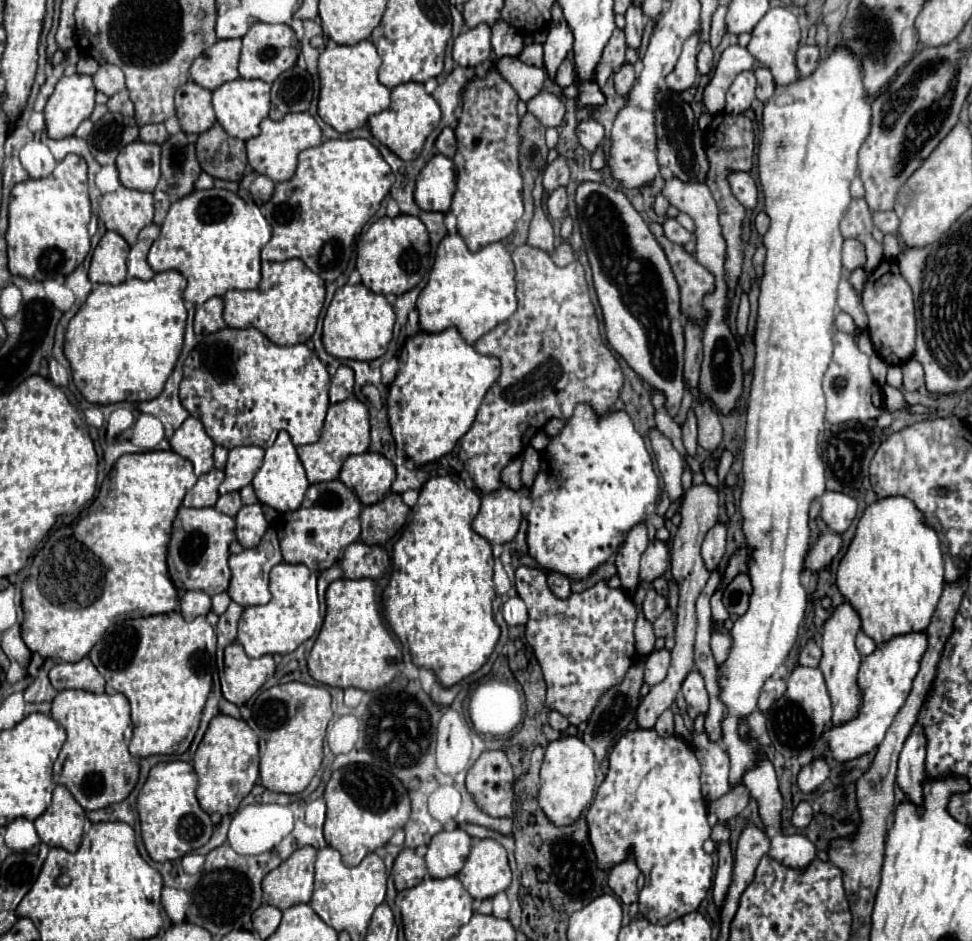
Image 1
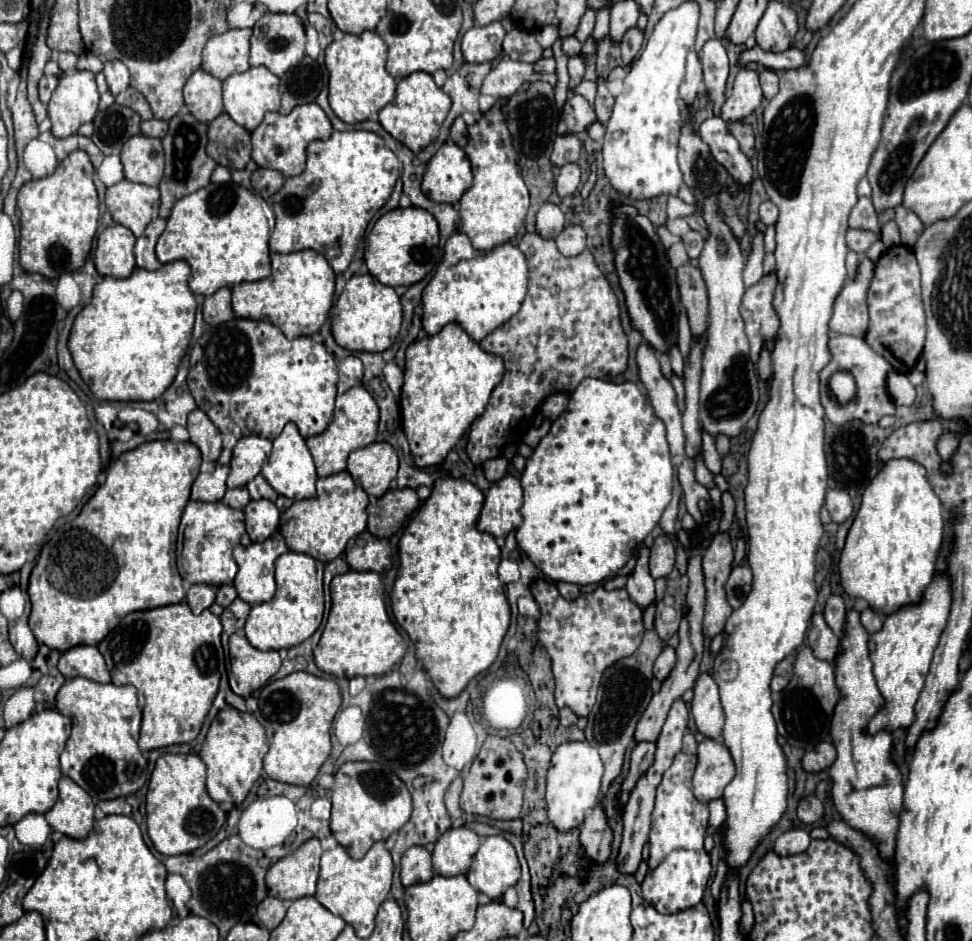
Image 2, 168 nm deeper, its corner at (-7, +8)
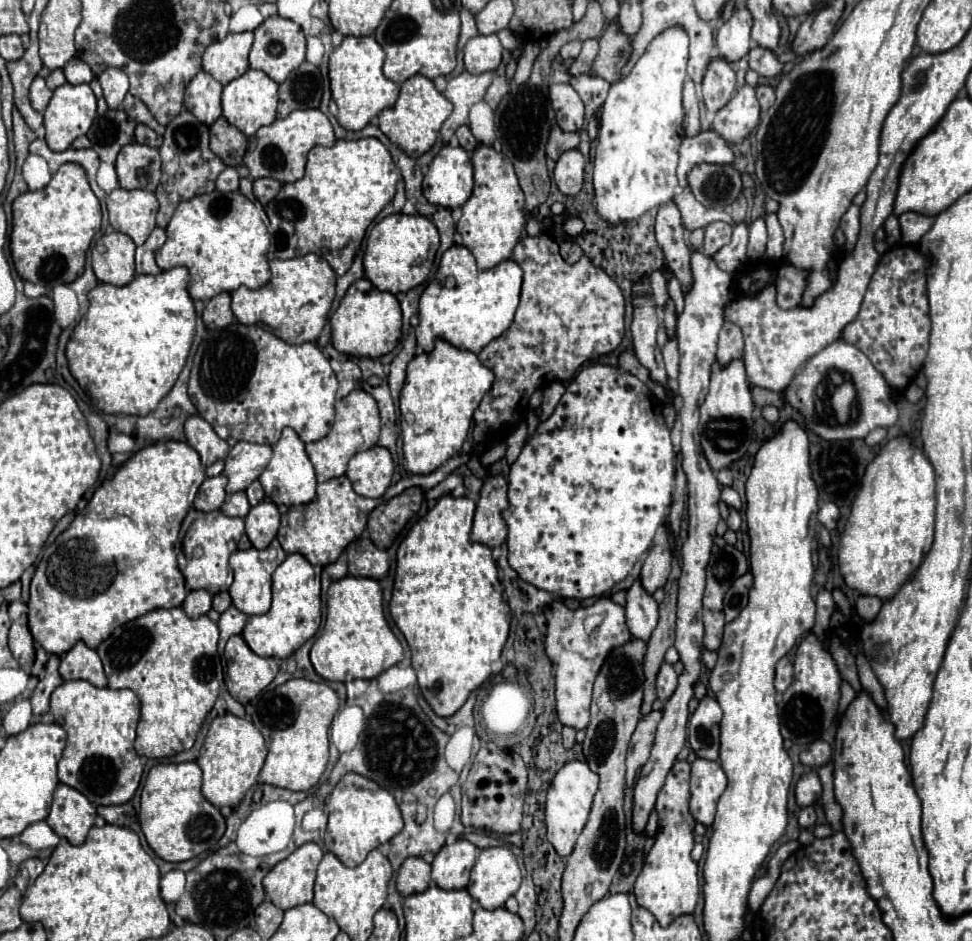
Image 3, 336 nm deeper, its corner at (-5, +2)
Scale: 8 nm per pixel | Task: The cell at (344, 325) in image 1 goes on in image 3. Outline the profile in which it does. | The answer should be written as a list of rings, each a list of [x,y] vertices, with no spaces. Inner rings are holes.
[[[363,277],[347,289],[337,311],[331,315],[331,327],[333,347],[337,351],[355,358],[377,359],[391,353],[401,337],[401,307],[393,293],[379,291],[369,279]]]

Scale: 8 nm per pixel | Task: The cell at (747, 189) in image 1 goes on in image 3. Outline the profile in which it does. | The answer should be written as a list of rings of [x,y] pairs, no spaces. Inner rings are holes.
[[[713,129],[701,131],[695,137],[685,137],[681,141],[677,179],[682,187],[688,185],[687,173],[699,163],[733,163],[729,145]]]

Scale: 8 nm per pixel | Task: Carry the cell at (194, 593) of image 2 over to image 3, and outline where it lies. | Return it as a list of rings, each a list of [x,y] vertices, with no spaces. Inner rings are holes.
[[[203,589],[189,591],[185,601],[183,601],[183,609],[185,609],[187,617],[197,619],[197,617],[205,615],[211,609],[211,595],[207,591],[203,591]]]

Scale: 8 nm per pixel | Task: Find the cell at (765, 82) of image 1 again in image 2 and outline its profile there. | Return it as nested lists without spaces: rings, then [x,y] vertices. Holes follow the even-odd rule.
[[[763,69],[759,73],[759,79],[761,79],[761,87],[763,87],[765,99],[775,97],[777,91],[779,91],[779,77],[777,77],[777,73],[773,69]]]

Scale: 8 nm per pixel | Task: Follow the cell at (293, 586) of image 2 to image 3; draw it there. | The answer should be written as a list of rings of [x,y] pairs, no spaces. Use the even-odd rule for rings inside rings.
[[[299,553],[287,559],[273,573],[273,605],[267,613],[249,617],[243,639],[261,657],[285,659],[293,655],[307,639],[311,639],[322,621],[321,580],[315,575],[313,565]]]

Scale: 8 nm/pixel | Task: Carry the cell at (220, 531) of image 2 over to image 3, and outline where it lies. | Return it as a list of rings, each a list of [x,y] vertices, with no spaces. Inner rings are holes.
[[[191,509],[185,523],[191,523],[185,537],[183,547],[177,554],[178,567],[185,577],[185,585],[189,591],[205,589],[211,595],[227,591],[233,583],[233,571],[229,567],[229,555],[237,551],[237,543],[243,535],[243,519],[239,517],[227,517],[221,511],[195,511]]]

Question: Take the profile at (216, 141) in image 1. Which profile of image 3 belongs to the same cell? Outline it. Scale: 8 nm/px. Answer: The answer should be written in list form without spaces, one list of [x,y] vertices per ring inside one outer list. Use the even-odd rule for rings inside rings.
[[[219,117],[211,127],[211,151],[217,153],[225,165],[241,165],[247,149],[247,137],[231,125],[225,117]]]

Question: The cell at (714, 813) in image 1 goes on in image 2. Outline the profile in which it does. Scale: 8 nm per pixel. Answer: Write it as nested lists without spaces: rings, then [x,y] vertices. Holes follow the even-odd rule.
[[[715,799],[709,803],[709,809],[711,809],[711,817],[709,817],[709,825],[711,827],[721,827],[723,821],[727,819],[727,811],[725,811],[725,805],[723,805],[723,799]]]

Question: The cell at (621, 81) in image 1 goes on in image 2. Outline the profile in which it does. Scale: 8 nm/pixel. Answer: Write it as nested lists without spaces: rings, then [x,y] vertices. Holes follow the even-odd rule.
[[[633,27],[625,33],[625,37],[621,41],[621,59],[625,65],[631,65],[635,61],[637,53],[641,49],[641,43],[643,43],[643,33],[637,27]]]

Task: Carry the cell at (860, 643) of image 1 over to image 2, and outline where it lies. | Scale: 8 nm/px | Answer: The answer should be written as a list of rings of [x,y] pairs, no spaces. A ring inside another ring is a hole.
[[[865,609],[865,611],[861,613],[861,623],[863,623],[863,627],[865,627],[869,633],[879,631],[879,629],[881,629],[881,623],[883,623],[883,615],[877,613],[877,611],[873,611],[873,609]]]

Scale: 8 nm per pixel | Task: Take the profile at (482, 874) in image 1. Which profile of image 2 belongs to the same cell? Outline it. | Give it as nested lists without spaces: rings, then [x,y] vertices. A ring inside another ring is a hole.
[[[499,835],[485,837],[467,871],[471,887],[485,893],[489,899],[497,899],[507,887],[513,887],[519,877],[521,867],[513,845]]]

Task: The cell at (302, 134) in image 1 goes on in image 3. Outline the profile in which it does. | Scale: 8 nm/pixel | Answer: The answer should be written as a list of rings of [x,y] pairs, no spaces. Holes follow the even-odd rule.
[[[318,108],[297,109],[291,111],[285,119],[277,119],[269,127],[261,127],[253,137],[249,137],[247,153],[243,161],[249,167],[253,179],[273,177],[281,183],[293,183],[301,179],[305,173],[307,153],[317,145],[331,147],[333,143],[335,143],[333,127]],[[255,137],[257,137],[257,145],[255,145]]]

